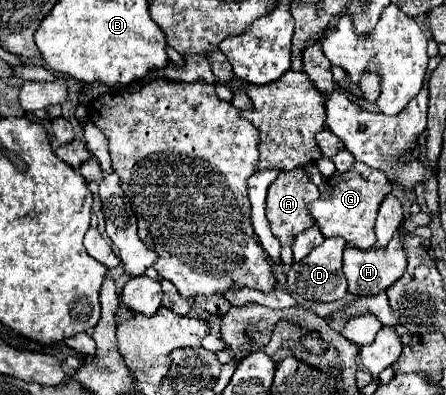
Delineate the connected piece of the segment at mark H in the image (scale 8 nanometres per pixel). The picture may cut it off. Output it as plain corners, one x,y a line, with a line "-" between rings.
401,234
393,236
393,244
389,244
387,248
369,248
361,252
359,248
347,246
343,254
343,272
347,276
349,292
359,296
373,296
387,290
393,282
397,282
403,276
405,268
407,268
407,256
405,248
401,248

